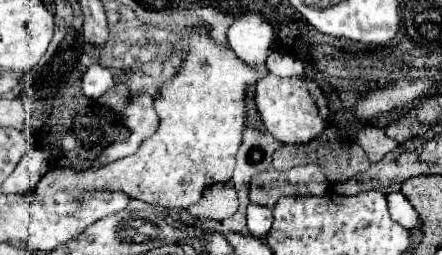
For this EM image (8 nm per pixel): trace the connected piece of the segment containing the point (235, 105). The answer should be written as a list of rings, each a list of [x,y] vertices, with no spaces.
[[[206,27],[190,29],[188,43],[190,47],[186,59],[180,63],[180,69],[174,77],[166,79],[160,85],[158,97],[154,99],[154,109],[160,117],[156,133],[144,139],[134,155],[118,159],[102,169],[77,171],[73,168],[50,168],[36,186],[35,194],[39,198],[50,196],[57,188],[66,191],[74,199],[80,199],[92,189],[114,189],[150,205],[186,209],[200,201],[206,187],[218,183],[232,183],[236,153],[242,143],[242,127],[246,121],[246,93],[256,87],[260,77],[252,65],[238,59],[238,55],[230,49],[228,41],[218,43],[212,37],[212,31]]]

